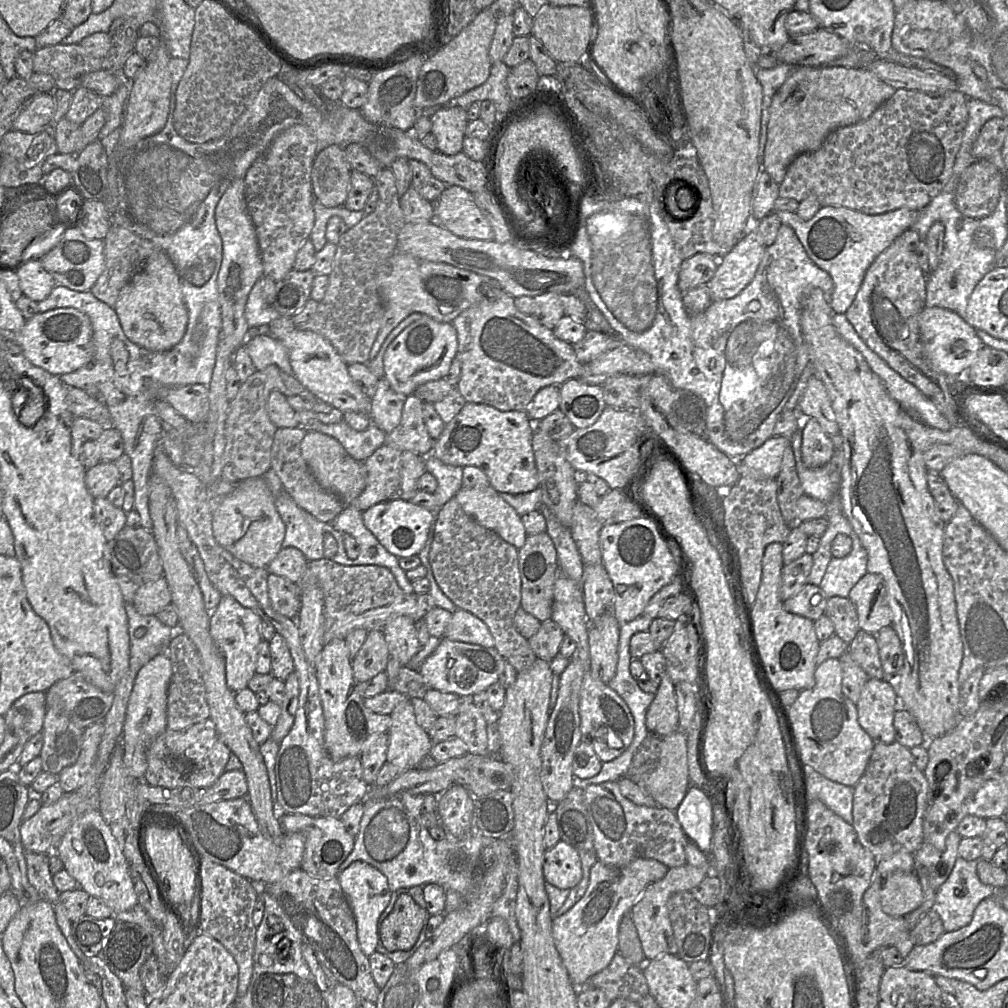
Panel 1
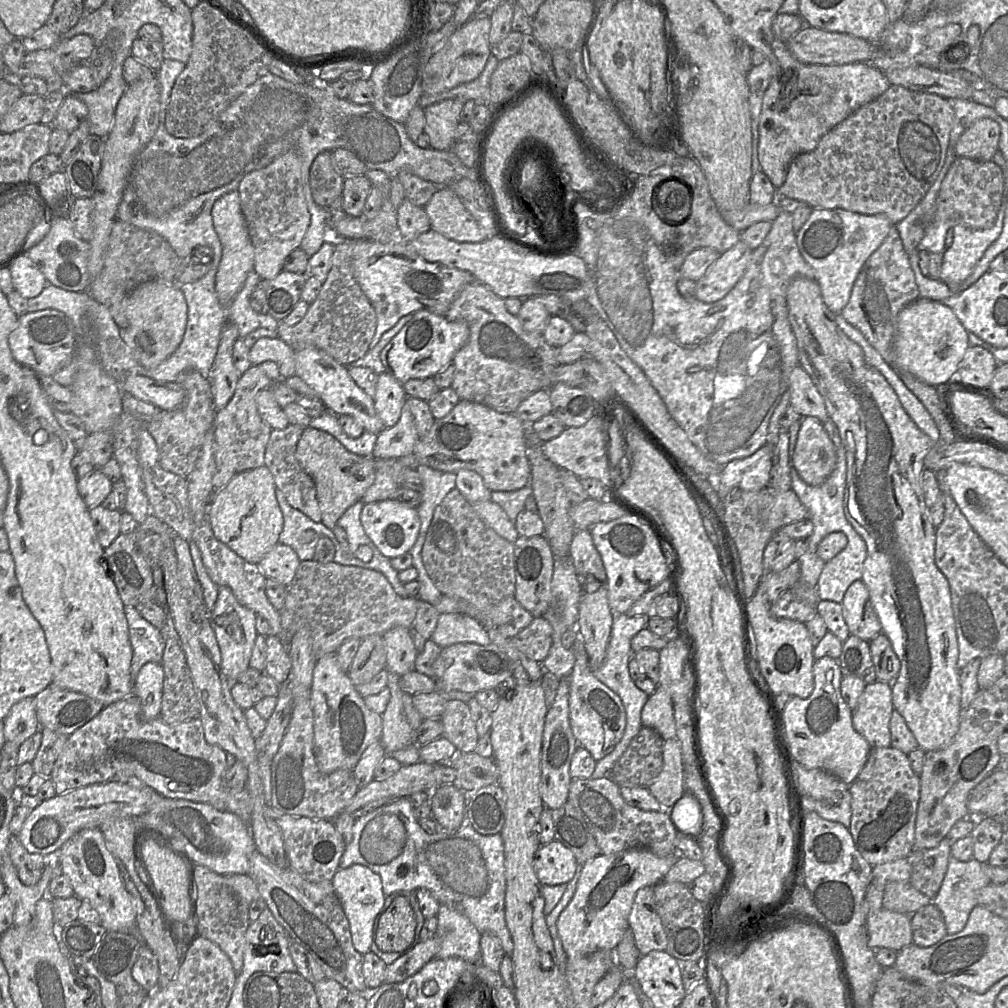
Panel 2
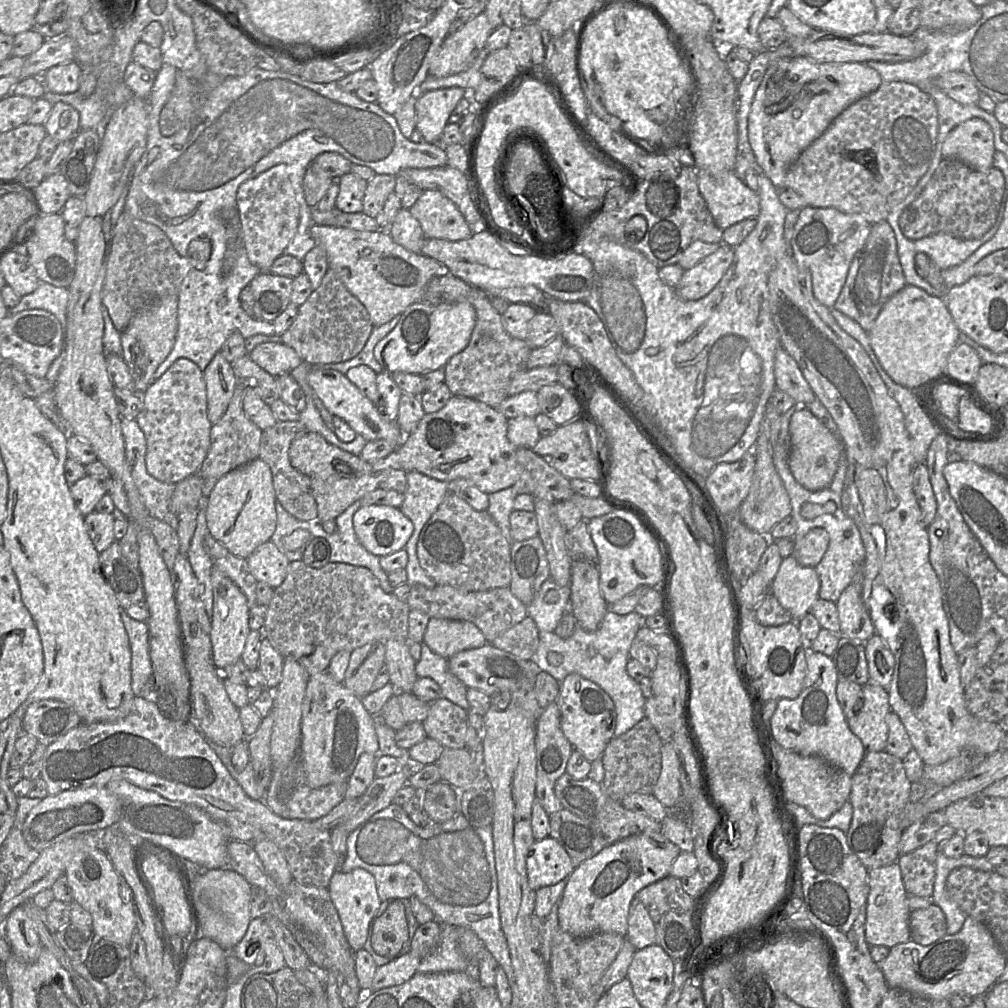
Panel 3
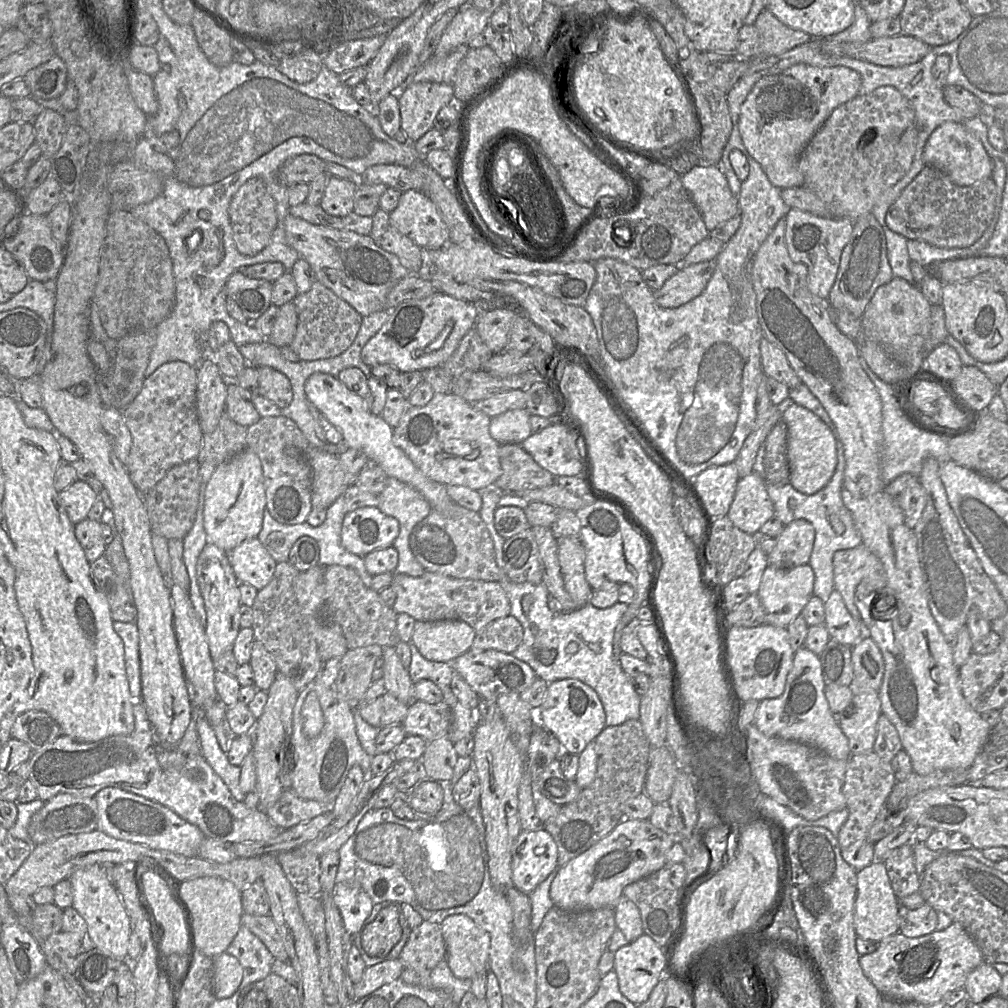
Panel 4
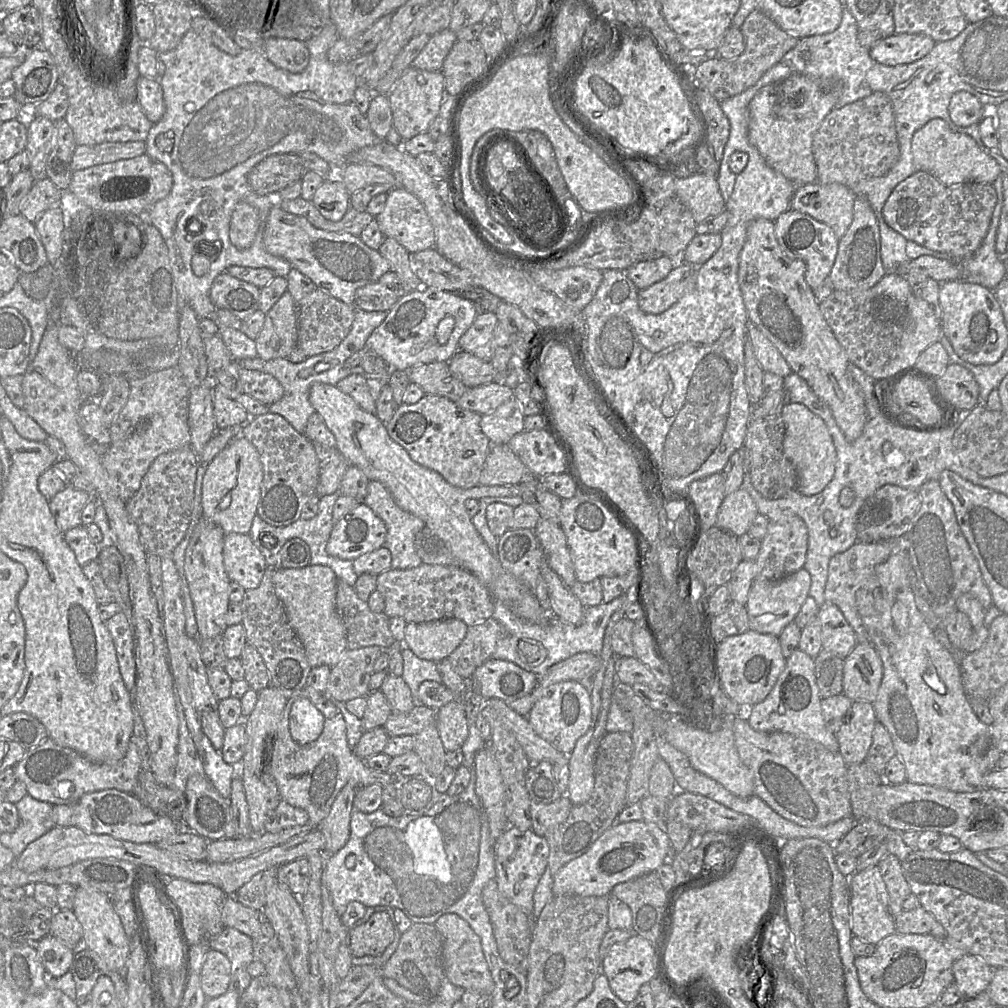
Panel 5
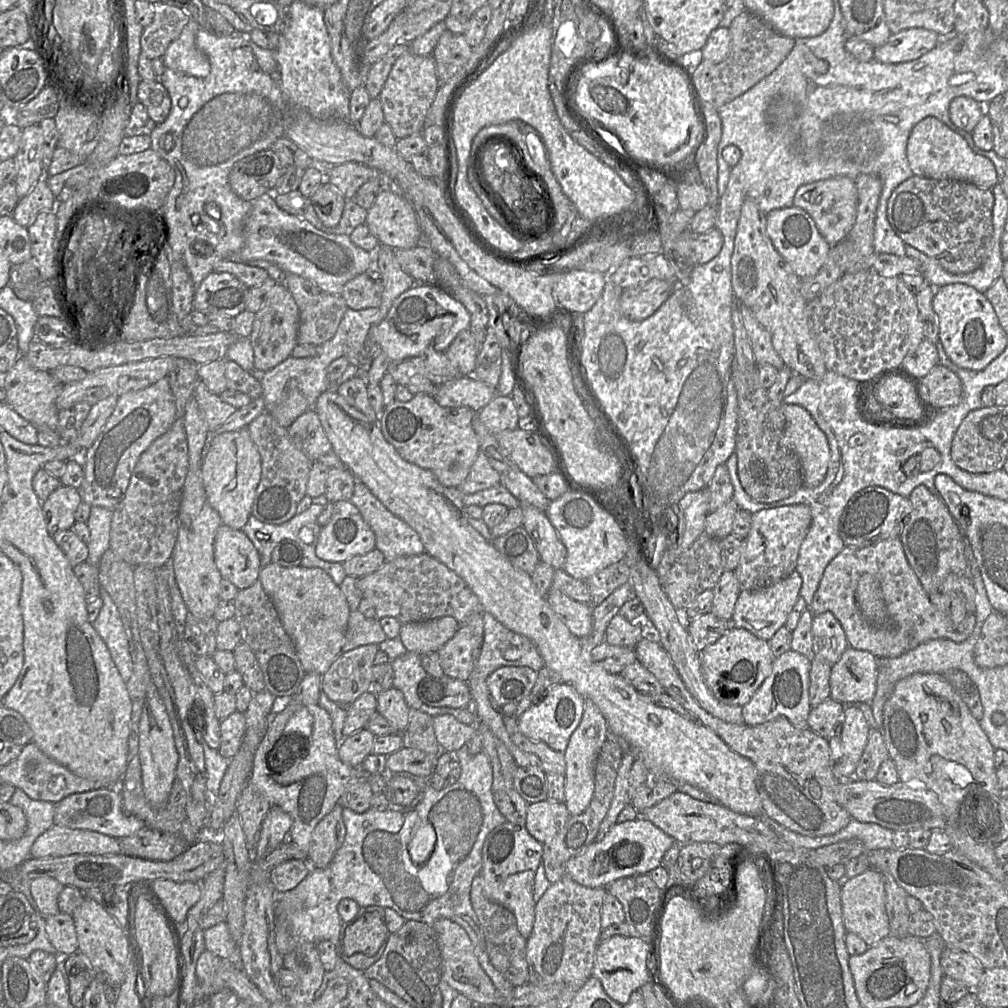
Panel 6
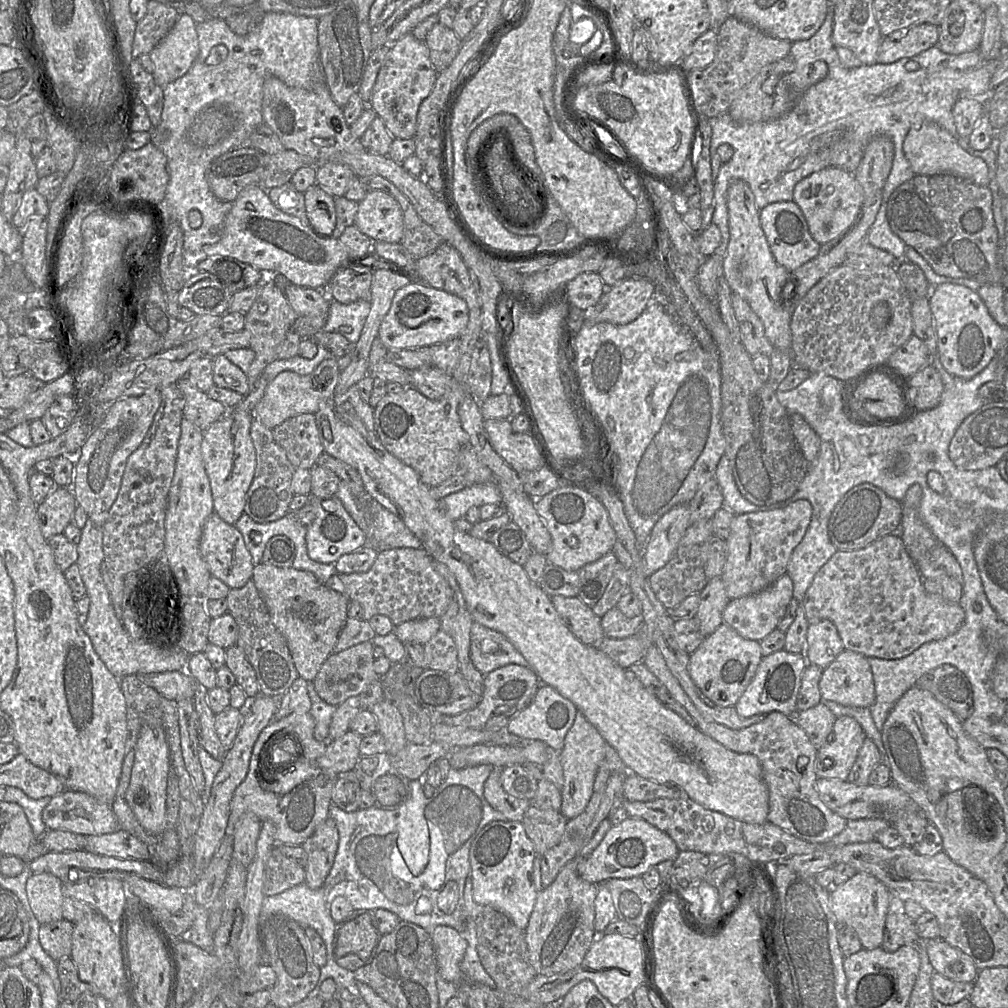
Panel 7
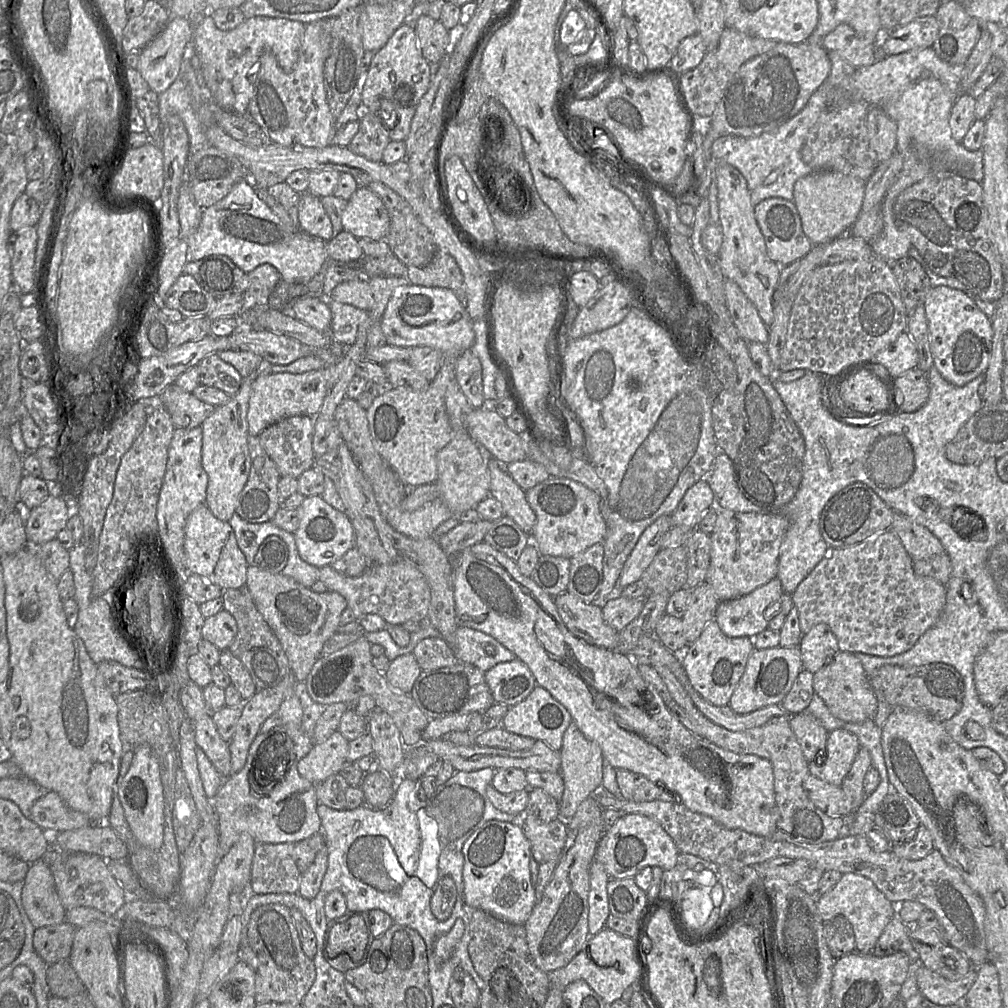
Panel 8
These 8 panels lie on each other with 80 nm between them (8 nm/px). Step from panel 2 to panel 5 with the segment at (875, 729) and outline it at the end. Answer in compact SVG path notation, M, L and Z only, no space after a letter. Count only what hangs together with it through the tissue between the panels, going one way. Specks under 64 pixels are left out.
M853 701L846 712L844 723L837 732L833 732L839 743L839 753L847 766L862 763L872 744L873 730L877 722L874 704L867 701Z

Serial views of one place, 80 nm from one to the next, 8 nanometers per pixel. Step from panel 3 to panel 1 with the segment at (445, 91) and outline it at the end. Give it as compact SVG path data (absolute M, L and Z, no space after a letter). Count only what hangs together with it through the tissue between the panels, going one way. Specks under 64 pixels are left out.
M456 106L439 109L430 118L431 133L437 141L437 150L445 155L462 152L465 129L468 124L466 109Z

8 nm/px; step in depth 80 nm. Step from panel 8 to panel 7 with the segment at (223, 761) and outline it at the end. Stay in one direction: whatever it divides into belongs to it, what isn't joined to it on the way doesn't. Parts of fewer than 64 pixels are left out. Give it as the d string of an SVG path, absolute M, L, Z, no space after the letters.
M200 693L194 695L193 702L200 722L200 746L214 759L223 761L227 751L223 747L215 729L215 714Z

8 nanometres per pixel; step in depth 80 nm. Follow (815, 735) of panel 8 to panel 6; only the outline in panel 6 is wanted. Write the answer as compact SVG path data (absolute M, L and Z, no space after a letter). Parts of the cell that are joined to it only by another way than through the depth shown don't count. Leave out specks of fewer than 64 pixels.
M831 698L826 699L811 709L808 716L808 728L817 735L829 740L835 735L833 725L837 722L842 725L846 706Z

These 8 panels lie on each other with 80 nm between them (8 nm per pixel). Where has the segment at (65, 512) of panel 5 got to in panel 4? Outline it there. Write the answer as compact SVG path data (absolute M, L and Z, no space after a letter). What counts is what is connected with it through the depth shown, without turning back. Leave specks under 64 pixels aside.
M77 480L60 491L59 497L70 521L77 524L87 518L98 495L85 481Z

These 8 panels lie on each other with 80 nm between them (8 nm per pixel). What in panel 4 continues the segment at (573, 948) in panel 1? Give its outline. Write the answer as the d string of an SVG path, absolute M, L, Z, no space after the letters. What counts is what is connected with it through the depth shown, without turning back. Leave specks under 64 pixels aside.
M648 819L619 822L606 837L558 869L550 887L550 896L554 906L569 912L606 907L615 908L623 896L623 889L627 885L643 879L666 866L667 852L674 843L675 839L672 836L655 827Z

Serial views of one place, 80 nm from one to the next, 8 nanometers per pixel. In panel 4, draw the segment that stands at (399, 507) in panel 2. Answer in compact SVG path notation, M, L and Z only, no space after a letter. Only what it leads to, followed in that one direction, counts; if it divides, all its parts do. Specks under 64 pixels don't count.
M365 506L345 514L342 546L355 555L365 556L373 551L391 547L399 534L399 522L378 507Z

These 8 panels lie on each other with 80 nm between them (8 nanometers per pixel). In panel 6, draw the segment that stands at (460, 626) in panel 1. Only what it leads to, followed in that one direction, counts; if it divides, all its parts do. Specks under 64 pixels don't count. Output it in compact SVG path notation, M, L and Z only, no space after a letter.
M441 617L425 622L410 622L402 624L399 638L408 652L422 655L438 652L458 631L459 622L454 617Z

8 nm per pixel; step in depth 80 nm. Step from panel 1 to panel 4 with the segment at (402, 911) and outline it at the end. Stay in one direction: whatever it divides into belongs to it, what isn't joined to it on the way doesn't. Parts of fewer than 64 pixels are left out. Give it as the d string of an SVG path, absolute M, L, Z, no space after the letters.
M401 904L384 907L375 919L354 937L354 943L361 955L386 956L400 941L403 934L400 918L403 914L399 905Z

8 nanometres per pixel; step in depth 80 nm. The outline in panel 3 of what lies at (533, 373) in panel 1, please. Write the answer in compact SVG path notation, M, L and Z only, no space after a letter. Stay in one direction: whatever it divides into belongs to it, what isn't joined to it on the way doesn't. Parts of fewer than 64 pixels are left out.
M448 273L434 277L427 285L424 303L439 305L450 302L468 302L476 313L475 326L468 345L452 356L444 366L444 384L456 396L463 396L497 407L508 396L508 387L512 375L525 368L531 352L526 340L512 337L503 325L502 316L491 303L485 290L478 289Z

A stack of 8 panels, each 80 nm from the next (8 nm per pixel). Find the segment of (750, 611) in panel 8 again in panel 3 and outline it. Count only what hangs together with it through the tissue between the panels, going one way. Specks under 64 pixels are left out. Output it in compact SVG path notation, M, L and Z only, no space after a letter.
M793 556L783 559L771 583L773 595L799 621L819 598L820 583L814 568L800 565Z

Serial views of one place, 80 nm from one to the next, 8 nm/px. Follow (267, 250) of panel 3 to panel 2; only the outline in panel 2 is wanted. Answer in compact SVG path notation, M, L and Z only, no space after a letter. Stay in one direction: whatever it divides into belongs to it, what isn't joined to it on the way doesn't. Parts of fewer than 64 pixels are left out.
M289 150L268 166L248 173L237 189L254 248L254 271L262 280L271 280L283 271L285 259L300 247L310 224L305 185L309 184L311 164L300 166L300 157L298 150Z

